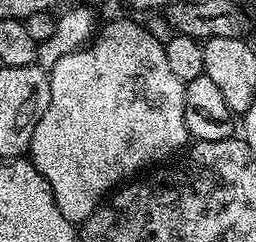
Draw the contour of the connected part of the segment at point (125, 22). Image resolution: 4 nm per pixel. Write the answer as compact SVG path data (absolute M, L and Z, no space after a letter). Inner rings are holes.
M117 19L104 27L88 45L55 61L49 71L51 101L35 125L27 152L35 170L47 181L59 213L75 225L84 223L110 192L133 177L128 175L152 163L172 160L191 139L185 120L185 84L167 66L164 42L129 19Z

